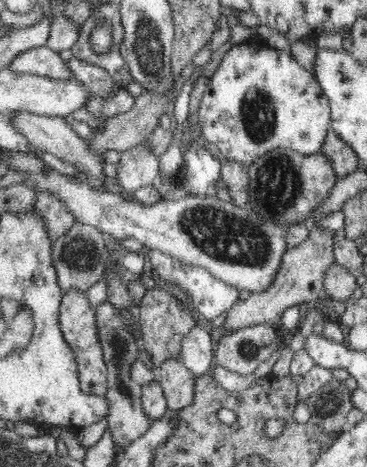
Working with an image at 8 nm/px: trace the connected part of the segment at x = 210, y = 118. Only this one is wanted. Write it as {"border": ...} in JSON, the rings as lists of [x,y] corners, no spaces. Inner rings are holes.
{"border":[[[234,45],[210,77],[198,110],[202,142],[228,162],[246,165],[274,148],[288,148],[304,155],[320,154],[327,131],[331,127],[329,99],[314,74],[300,66],[286,51],[262,45]]]}

